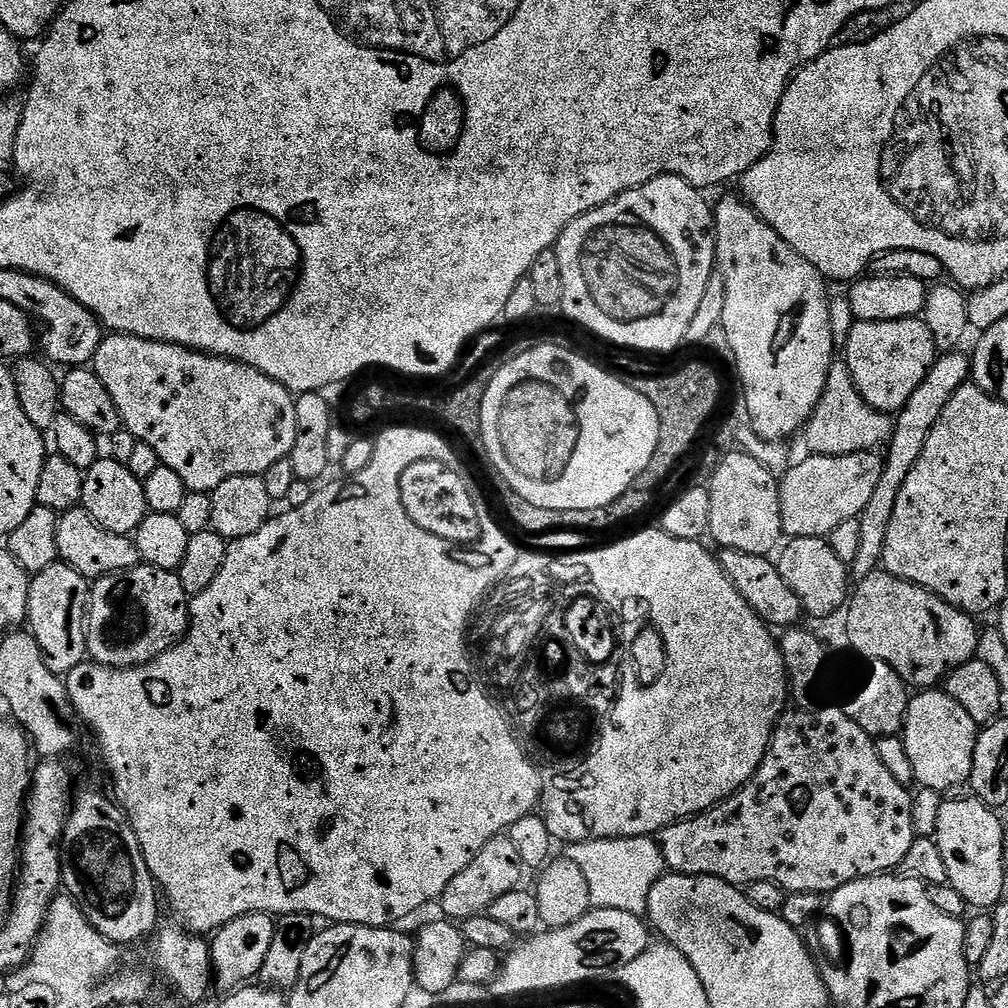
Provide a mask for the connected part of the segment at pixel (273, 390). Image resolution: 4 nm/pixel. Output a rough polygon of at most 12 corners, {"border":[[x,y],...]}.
{"border":[[108,334],[90,367],[189,492],[292,455],[293,393]]}

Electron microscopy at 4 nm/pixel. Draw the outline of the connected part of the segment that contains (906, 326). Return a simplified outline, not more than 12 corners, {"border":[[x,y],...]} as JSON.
{"border":[[923,319],[856,320],[858,394],[899,414],[937,358]]}

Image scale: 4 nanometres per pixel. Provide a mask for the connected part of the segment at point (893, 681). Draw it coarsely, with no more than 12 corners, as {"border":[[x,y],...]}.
{"border":[[852,658],[839,707],[874,738],[900,736],[909,685],[886,662]]}

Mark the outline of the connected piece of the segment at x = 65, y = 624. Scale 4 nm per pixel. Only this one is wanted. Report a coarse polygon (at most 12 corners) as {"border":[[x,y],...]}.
{"border":[[59,562],[28,585],[27,627],[56,676],[88,656],[89,577]]}

